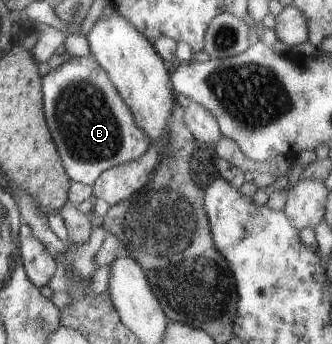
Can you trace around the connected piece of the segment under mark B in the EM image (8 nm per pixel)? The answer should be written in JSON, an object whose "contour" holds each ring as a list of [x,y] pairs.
{"contour":[[[92,56],[70,57],[42,78],[42,108],[71,181],[92,186],[105,170],[140,158],[152,140],[134,124],[108,73]]]}

